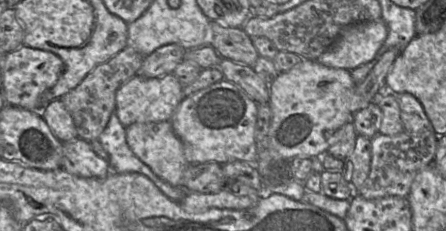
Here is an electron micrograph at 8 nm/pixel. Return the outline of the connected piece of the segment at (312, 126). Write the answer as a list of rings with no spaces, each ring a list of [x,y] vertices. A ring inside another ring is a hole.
[[[302,59],[292,69],[280,72],[269,83],[269,106],[272,111],[272,122],[269,129],[271,148],[283,158],[318,156],[326,152],[329,144],[327,137],[347,122],[352,122],[354,113],[350,111],[350,103],[355,92],[356,83],[350,70],[328,67],[317,60]]]

